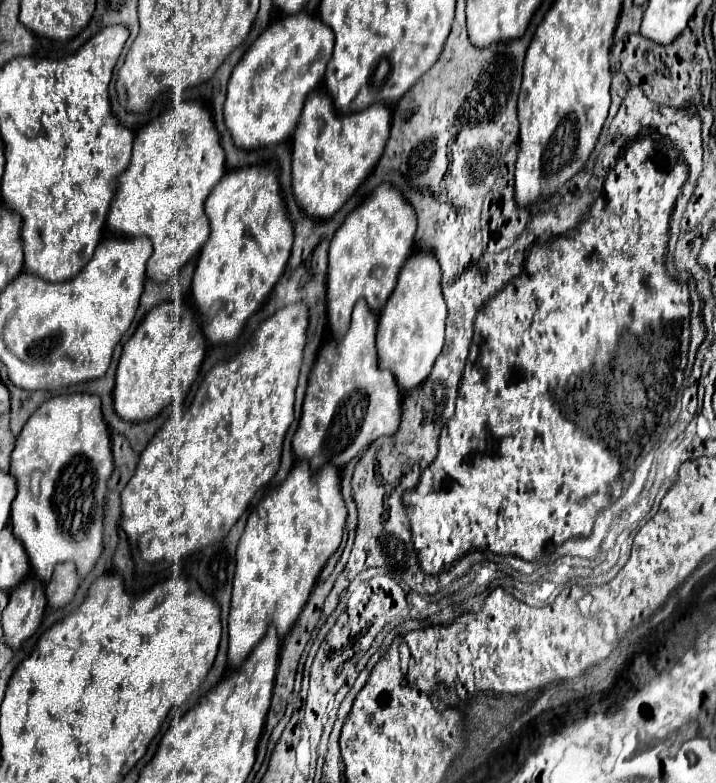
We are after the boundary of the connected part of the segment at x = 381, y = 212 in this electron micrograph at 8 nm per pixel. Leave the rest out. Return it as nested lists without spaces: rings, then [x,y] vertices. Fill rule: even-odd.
[[[381,184],[361,206],[357,206],[345,218],[329,246],[327,316],[331,334],[345,334],[353,306],[359,298],[365,298],[373,312],[383,310],[387,298],[395,288],[397,274],[413,250],[415,230],[415,210],[391,184]]]

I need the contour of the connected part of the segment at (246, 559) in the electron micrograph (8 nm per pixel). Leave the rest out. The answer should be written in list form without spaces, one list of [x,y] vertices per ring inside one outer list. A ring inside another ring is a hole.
[[[299,462],[289,476],[273,488],[247,518],[245,532],[237,546],[237,568],[233,580],[231,616],[229,616],[229,664],[231,668],[251,654],[255,644],[263,638],[267,624],[275,624],[279,636],[287,636],[293,622],[301,614],[319,572],[341,544],[347,508],[341,496],[341,478],[335,466],[323,466],[317,474],[309,468],[309,462]]]

